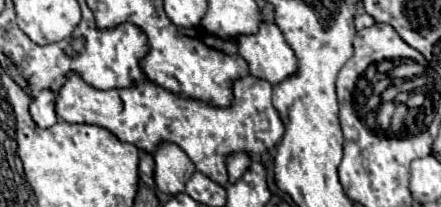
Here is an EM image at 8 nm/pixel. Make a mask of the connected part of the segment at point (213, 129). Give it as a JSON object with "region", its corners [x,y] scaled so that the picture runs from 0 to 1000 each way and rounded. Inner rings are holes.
{"region":[[[161,357],[152,406],[129,464],[129,560],[147,589],[193,589],[229,609],[256,638],[274,686],[311,705],[320,734],[351,744],[356,705],[388,686],[401,696],[442,792],[447,831],[474,850],[497,899],[519,889],[515,850],[515,754],[556,734],[565,754],[587,754],[619,715],[646,638],[628,531],[615,502],[619,425],[605,386],[556,367],[533,396],[533,483],[519,522],[483,522],[451,483],[406,473],[374,425],[324,386],[306,425],[270,435],[215,435],[193,406],[184,367]]]}

